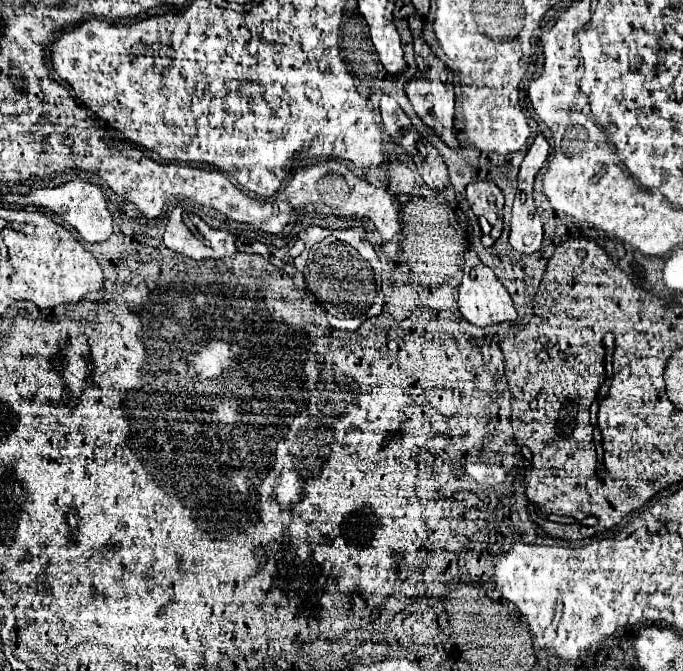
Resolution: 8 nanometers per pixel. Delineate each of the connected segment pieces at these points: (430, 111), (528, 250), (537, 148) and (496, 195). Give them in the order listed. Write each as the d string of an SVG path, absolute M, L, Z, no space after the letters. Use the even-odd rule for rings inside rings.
M413 14L409 18L409 28L413 32L413 38L415 38L415 60L417 60L417 74L415 78L411 78L407 84L405 84L405 92L409 96L409 102L413 104L413 110L417 112L417 116L427 124L431 126L437 136L451 148L459 148L459 142L455 140L455 134L453 134L453 116L455 116L455 93L454 86L451 84L451 72L447 70L447 66L437 60L437 56L431 52L429 44L423 40L423 18Z
M511 220L509 244L521 254L533 254L541 248L543 224L541 220Z
M537 134L535 136L535 142L531 144L531 148L527 150L527 154L525 154L525 160L523 160L523 168L521 168L521 172L523 170L527 170L525 174L521 174L519 176L519 180L521 178L535 178L535 174L537 174L537 170L543 166L543 162L547 160L547 154L549 154L549 144L547 144L547 140L545 140L545 136L543 134Z
M473 182L467 186L467 200L475 216L485 216L493 226L489 238L485 238L483 246L493 246L493 242L501 236L503 222L503 194L493 182Z

